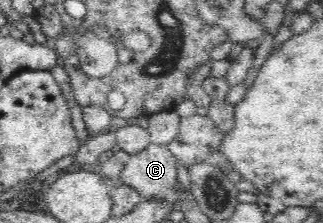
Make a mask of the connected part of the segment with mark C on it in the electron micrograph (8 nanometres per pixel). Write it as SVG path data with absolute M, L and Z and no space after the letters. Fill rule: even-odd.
M151 143L140 153L129 157L126 167L120 174L117 184L126 185L135 189L142 200L164 203L168 195L174 193L174 187L178 183L178 162L167 145Z

